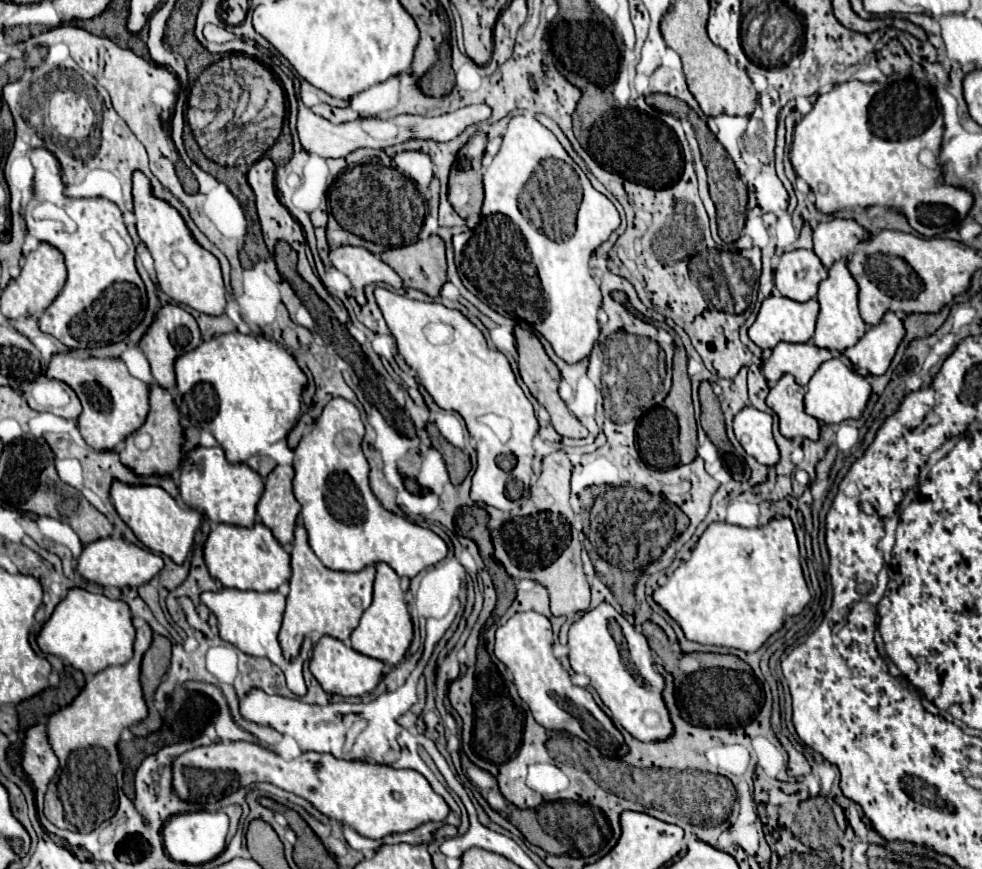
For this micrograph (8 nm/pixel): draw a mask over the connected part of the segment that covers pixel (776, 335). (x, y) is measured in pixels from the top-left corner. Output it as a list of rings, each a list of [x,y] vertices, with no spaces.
[[[772,294],[762,302],[762,308],[758,312],[756,322],[750,326],[748,336],[754,344],[760,348],[774,348],[778,342],[790,342],[790,344],[806,344],[814,336],[814,326],[816,326],[816,316],[818,316],[818,302],[808,300],[808,302],[794,302],[788,300],[780,294]]]

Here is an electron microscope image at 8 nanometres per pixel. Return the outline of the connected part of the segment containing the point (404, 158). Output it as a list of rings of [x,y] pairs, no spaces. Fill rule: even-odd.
[[[404,150],[394,156],[394,164],[398,166],[400,172],[412,178],[418,186],[428,186],[432,180],[432,160],[428,154]]]

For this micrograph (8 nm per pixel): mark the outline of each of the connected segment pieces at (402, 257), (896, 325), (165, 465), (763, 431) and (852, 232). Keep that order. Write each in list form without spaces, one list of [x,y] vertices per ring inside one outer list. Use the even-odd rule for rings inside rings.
[[[430,236],[426,240],[418,240],[408,246],[390,248],[388,252],[382,252],[382,260],[402,278],[404,286],[416,288],[426,292],[428,296],[438,296],[440,286],[446,282],[446,258],[444,258],[444,242],[440,236]]]
[[[888,312],[878,326],[870,326],[858,344],[848,348],[844,354],[862,372],[882,376],[888,370],[904,334],[902,322],[896,318],[896,314]]]
[[[152,382],[150,384],[150,412],[146,416],[146,422],[124,440],[124,450],[120,450],[120,460],[134,468],[136,474],[172,474],[174,468],[180,466],[182,462],[182,426],[180,426],[180,414],[178,408],[174,406],[172,394],[162,388],[160,384]],[[136,434],[150,434],[152,444],[146,450],[136,448],[134,436]]]
[[[754,406],[742,408],[734,416],[734,434],[746,454],[764,466],[774,466],[780,460],[776,442],[772,438],[772,416]]]
[[[854,220],[822,222],[814,230],[814,252],[826,268],[850,256],[864,238],[864,228]]]

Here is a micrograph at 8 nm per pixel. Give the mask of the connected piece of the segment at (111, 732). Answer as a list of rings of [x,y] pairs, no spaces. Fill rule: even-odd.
[[[144,624],[136,630],[134,658],[122,666],[108,666],[86,680],[80,694],[64,708],[48,716],[46,732],[48,744],[60,762],[58,770],[58,798],[64,804],[66,820],[78,832],[90,832],[104,820],[112,818],[118,806],[116,774],[120,758],[116,742],[120,732],[146,718],[148,708],[140,688],[140,660],[152,642],[152,628]],[[92,732],[92,734],[90,734]]]

